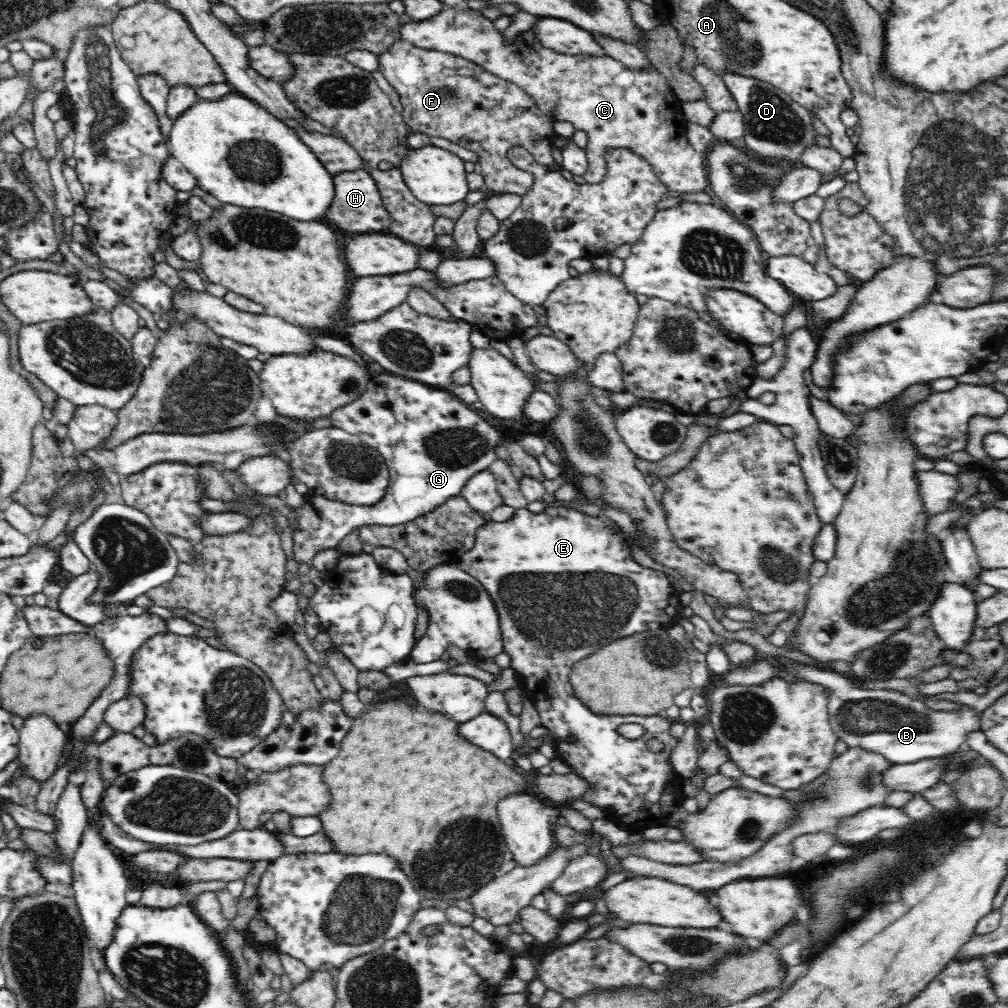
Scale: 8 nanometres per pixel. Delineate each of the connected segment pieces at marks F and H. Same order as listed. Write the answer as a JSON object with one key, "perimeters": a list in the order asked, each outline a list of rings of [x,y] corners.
{"perimeters":[[[[399,38],[388,50],[378,55],[378,70],[397,92],[402,105],[400,115],[411,132],[421,132],[428,137],[440,136],[476,153],[479,158],[476,172],[484,177],[486,189],[493,190],[496,194],[518,194],[523,197],[532,188],[535,183],[534,175],[515,167],[512,159],[507,157],[513,146],[523,146],[536,162],[545,167],[552,164],[550,148],[553,146],[554,136],[551,118],[539,109],[539,105],[523,88],[486,71],[475,61],[454,56],[452,53],[418,48]]],[[[364,169],[350,170],[333,175],[335,184],[335,198],[327,209],[327,219],[332,220],[336,226],[346,232],[388,233],[391,226],[391,217],[388,216],[387,208],[384,208],[379,189],[376,188],[375,180]]]]}

